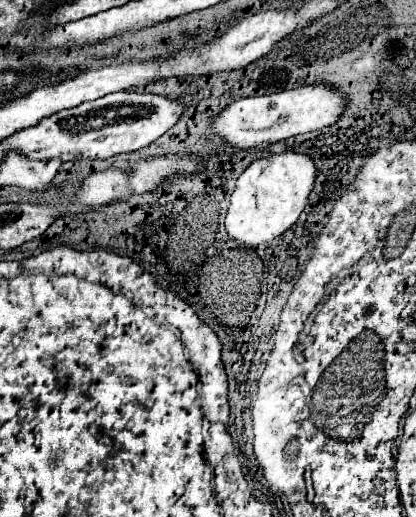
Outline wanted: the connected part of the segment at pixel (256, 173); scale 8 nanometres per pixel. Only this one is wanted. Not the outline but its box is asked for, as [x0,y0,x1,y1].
[225,151,315,247]

